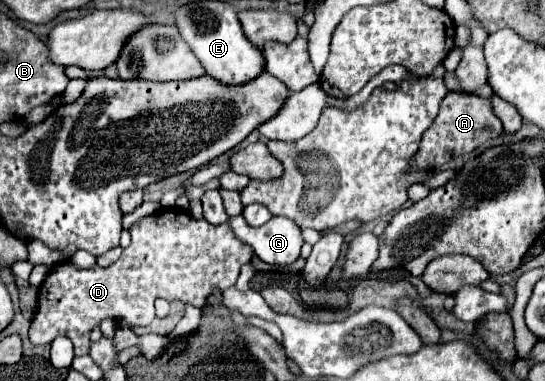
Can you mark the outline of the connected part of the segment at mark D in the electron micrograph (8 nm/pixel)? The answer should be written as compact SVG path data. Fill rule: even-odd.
M165 210L155 212L147 216L145 220L131 226L131 244L123 250L121 258L113 262L107 268L93 266L87 270L75 268L71 262L55 264L45 278L45 282L39 286L39 306L37 314L29 328L29 340L31 344L51 344L57 336L67 336L73 346L75 354L87 354L89 352L89 332L103 320L103 318L125 318L133 328L137 326L149 326L153 320L153 302L155 298L167 298L167 300L183 300L197 308L201 308L207 300L207 296L213 292L213 288L227 290L235 286L239 278L239 268L247 264L253 256L251 246L241 244L227 224L213 226L207 220L193 220L183 210Z

